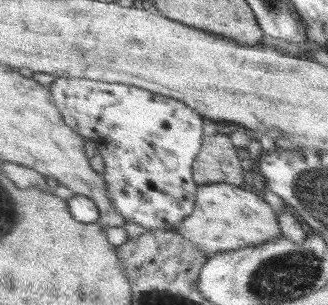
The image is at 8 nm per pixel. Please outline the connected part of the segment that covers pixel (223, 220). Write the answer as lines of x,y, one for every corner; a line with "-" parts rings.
231,183
200,185
194,213
176,229
210,258
220,252
264,245
285,235
278,211
260,193

